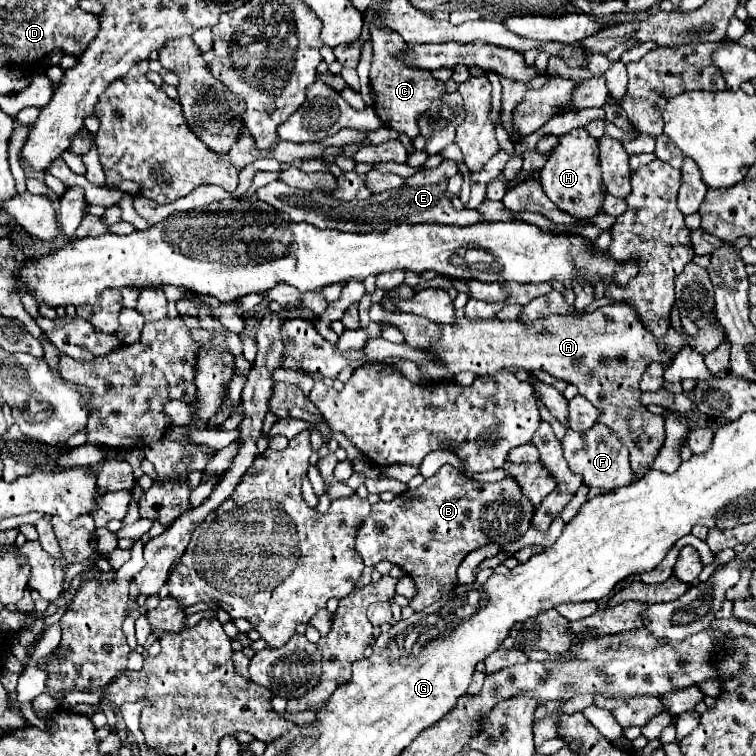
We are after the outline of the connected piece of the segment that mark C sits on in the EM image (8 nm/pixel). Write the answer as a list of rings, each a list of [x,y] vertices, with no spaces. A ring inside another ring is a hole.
[[[386,28],[372,30],[372,44],[374,44],[374,60],[370,68],[370,86],[374,96],[374,112],[382,120],[386,128],[406,134],[414,140],[420,134],[418,120],[430,108],[434,100],[439,99],[446,92],[445,84],[432,78],[432,72],[420,68],[408,68],[402,60],[402,54],[408,50],[408,44],[396,36],[396,32]]]

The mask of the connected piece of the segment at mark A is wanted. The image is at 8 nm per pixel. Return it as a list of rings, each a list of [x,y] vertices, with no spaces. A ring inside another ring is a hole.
[[[608,304],[602,306],[598,310],[594,310],[592,314],[574,314],[574,316],[550,316],[544,318],[542,324],[532,324],[532,328],[524,328],[518,320],[514,322],[500,322],[498,318],[492,320],[470,320],[466,316],[458,316],[458,322],[454,326],[442,326],[442,340],[432,344],[430,354],[434,358],[438,358],[440,362],[444,362],[444,366],[448,366],[448,370],[452,374],[470,370],[474,374],[496,374],[498,370],[524,370],[524,372],[534,372],[534,370],[546,370],[556,378],[562,378],[570,384],[574,384],[578,388],[578,394],[584,396],[588,402],[592,402],[600,414],[596,418],[598,424],[608,426],[618,440],[630,450],[630,464],[632,464],[632,472],[636,474],[636,478],[642,478],[650,472],[650,466],[654,462],[654,458],[658,456],[660,448],[664,446],[664,416],[654,416],[646,410],[646,406],[638,400],[640,396],[640,388],[638,382],[644,374],[644,370],[648,368],[650,362],[660,362],[660,364],[670,364],[670,360],[676,358],[676,354],[682,350],[684,344],[688,344],[692,350],[700,352],[702,356],[714,352],[722,340],[726,338],[726,330],[724,326],[720,326],[718,320],[706,324],[704,328],[698,330],[698,336],[690,336],[684,334],[680,330],[674,330],[672,326],[668,328],[666,336],[664,336],[664,344],[666,344],[666,352],[658,348],[658,342],[654,338],[654,334],[644,326],[642,318],[636,314],[636,310],[628,304]]]

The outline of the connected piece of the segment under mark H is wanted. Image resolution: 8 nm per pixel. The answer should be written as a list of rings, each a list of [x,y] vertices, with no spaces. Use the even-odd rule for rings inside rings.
[[[572,130],[570,134],[560,136],[560,144],[552,150],[552,156],[546,160],[540,182],[546,196],[566,214],[584,220],[598,214],[602,208],[602,192],[600,192],[600,164],[598,164],[598,142],[584,130]]]

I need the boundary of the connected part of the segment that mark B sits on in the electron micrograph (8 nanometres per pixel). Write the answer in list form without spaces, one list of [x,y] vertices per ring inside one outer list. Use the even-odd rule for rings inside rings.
[[[444,464],[416,490],[406,490],[392,502],[374,504],[356,534],[356,552],[366,567],[382,560],[400,566],[416,582],[417,594],[409,606],[418,613],[456,588],[456,570],[466,554],[488,542],[506,546],[520,540],[530,530],[532,516],[534,506],[522,496],[514,478],[494,484],[474,482]]]

